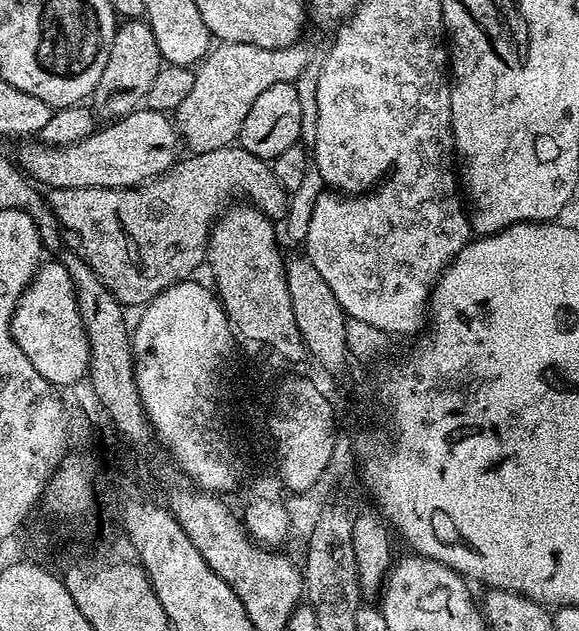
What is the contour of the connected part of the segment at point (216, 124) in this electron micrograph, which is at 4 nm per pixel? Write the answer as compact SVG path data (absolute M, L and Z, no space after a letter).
M245 42L216 43L211 51L203 57L198 67L194 69L193 90L189 90L185 102L181 102L179 109L173 113L175 127L179 130L182 143L186 147L188 144L192 153L212 152L232 147L241 134L241 122L245 122L249 109L253 107L253 102L257 102L257 97L264 90L269 90L269 86L277 86L277 82L290 84L298 81L298 76L310 66L311 52L305 44L300 42L290 44L287 48L262 48Z

